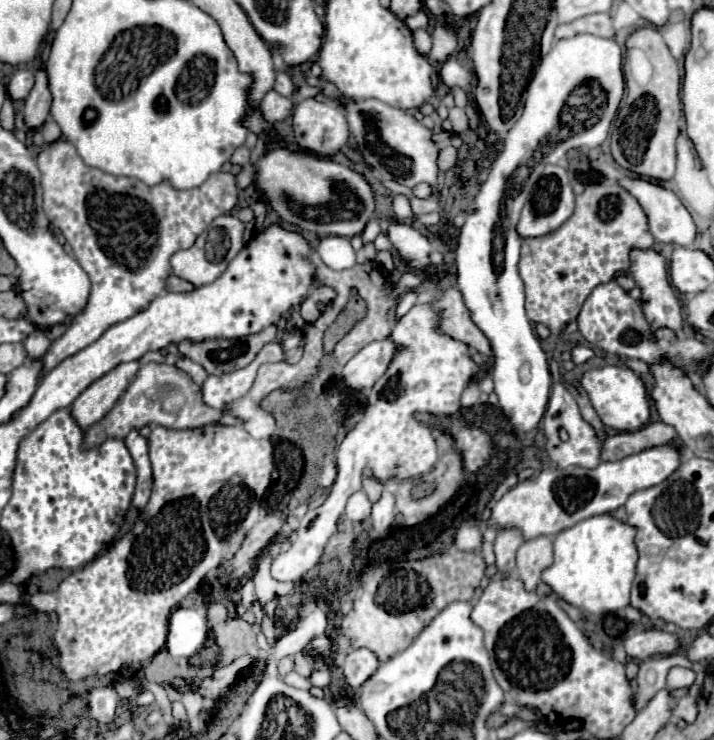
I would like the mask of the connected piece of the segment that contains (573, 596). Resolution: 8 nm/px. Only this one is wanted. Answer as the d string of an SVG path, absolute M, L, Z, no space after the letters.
M599 514L577 522L571 528L561 530L553 544L555 544L555 560L549 568L543 570L543 582L551 586L551 590L561 596L571 606L577 606L587 617L601 619L609 613L615 613L625 606L629 606L629 592L635 576L637 564L637 548L635 548L635 526L617 520L613 514Z

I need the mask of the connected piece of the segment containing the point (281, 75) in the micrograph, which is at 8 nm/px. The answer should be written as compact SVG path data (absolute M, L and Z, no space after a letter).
M277 72L277 80L275 80L273 90L277 90L279 94L283 94L283 96L287 96L287 98L293 96L295 86L293 86L293 82L291 82L291 78L289 78L287 72Z

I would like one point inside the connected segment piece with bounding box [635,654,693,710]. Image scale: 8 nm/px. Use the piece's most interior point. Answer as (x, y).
(652, 674)

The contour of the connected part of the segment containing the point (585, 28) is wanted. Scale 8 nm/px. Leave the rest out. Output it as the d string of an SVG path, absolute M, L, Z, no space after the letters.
M601 12L601 14L589 14L585 18L579 18L571 24L563 24L557 28L555 36L557 38L569 38L573 34L595 34L595 36L601 36L601 38L613 38L615 36L615 30L613 30L613 18L611 14L607 12Z

